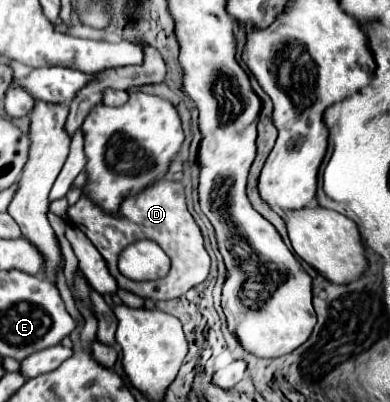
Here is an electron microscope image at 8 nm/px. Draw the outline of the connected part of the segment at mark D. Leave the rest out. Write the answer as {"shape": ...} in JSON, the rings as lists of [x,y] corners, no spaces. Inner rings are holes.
{"shape":[[[161,179],[155,185],[151,185],[147,191],[127,197],[125,203],[121,205],[121,217],[111,217],[111,215],[99,213],[99,209],[87,197],[81,197],[73,207],[69,207],[67,215],[69,215],[71,225],[79,227],[87,235],[87,239],[95,245],[95,249],[101,253],[101,257],[105,259],[107,269],[115,277],[117,285],[143,299],[163,301],[163,299],[181,297],[195,285],[203,283],[209,275],[211,259],[205,249],[201,229],[187,209],[183,185],[179,181]],[[137,239],[155,239],[161,245],[161,249],[171,257],[171,271],[167,277],[163,277],[159,281],[139,283],[139,281],[131,281],[119,273],[119,269],[117,269],[119,253]]]}

